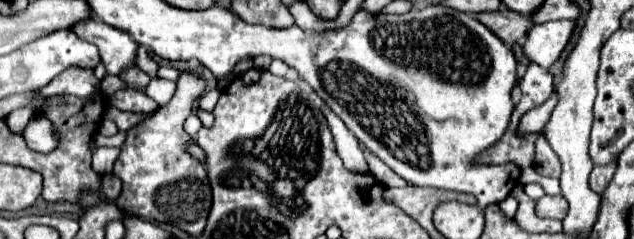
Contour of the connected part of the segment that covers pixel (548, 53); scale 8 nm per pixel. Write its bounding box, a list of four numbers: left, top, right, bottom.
[523,20,575,68]

